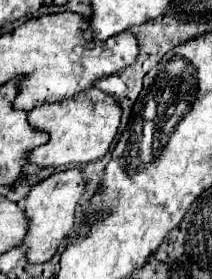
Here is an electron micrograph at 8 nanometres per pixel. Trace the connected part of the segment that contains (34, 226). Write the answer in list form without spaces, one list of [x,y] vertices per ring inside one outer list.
[[[80,169],[58,171],[30,187],[24,199],[24,213],[28,219],[28,237],[24,237],[22,243],[18,243],[18,247],[24,247],[28,263],[46,263],[54,257],[62,239],[70,231],[74,231],[74,223],[76,223],[74,209],[82,193],[84,193],[84,179]]]

